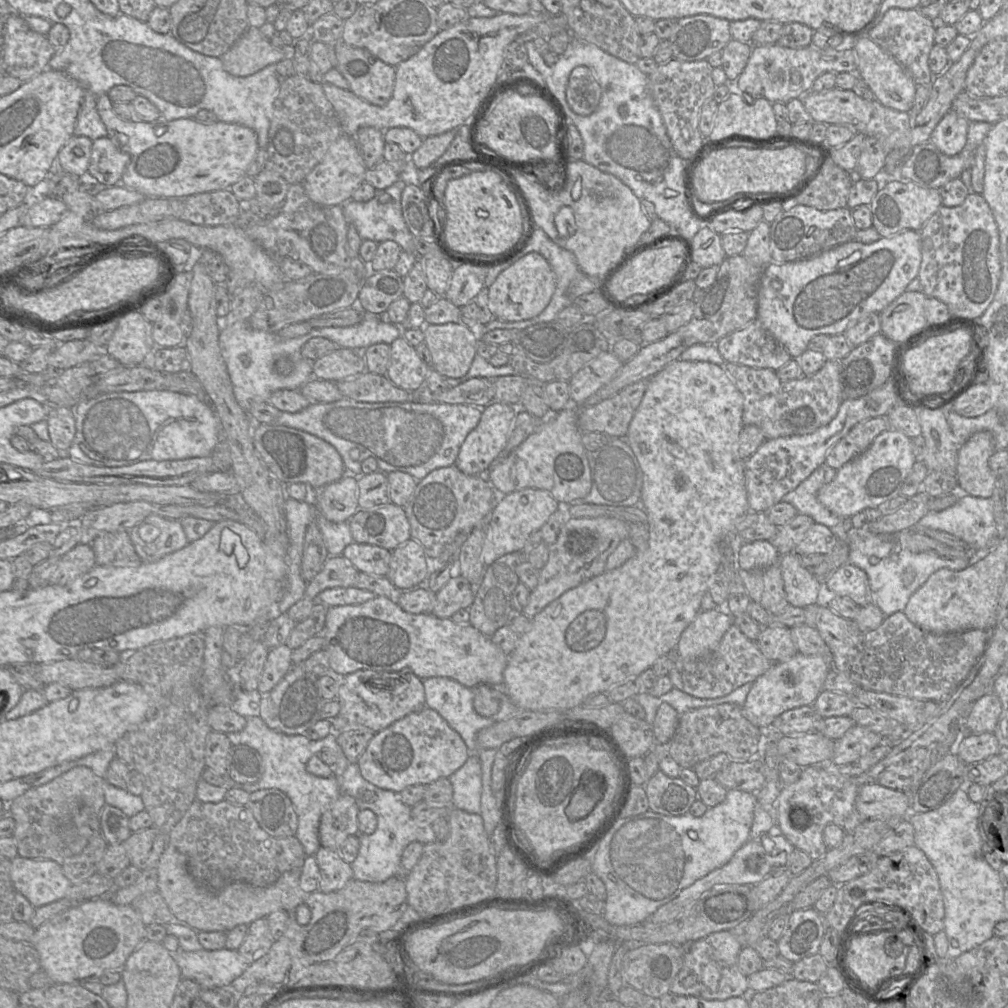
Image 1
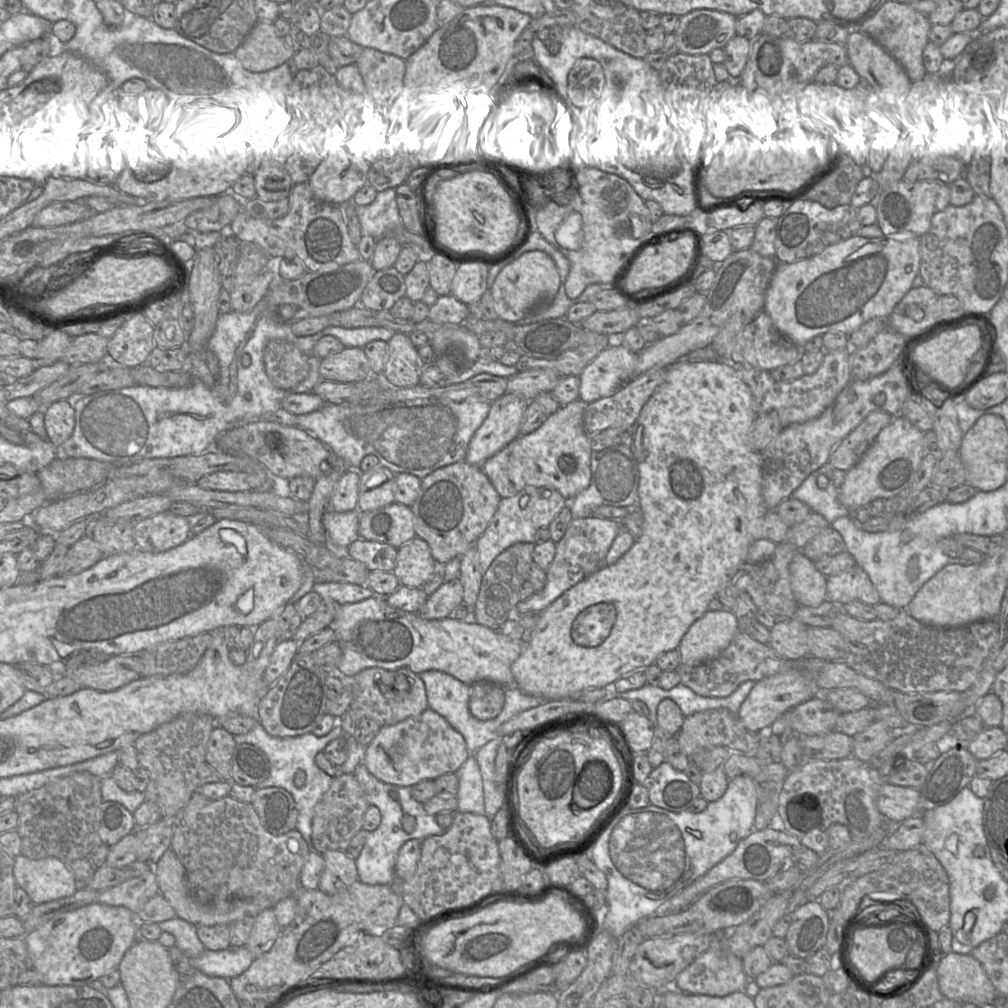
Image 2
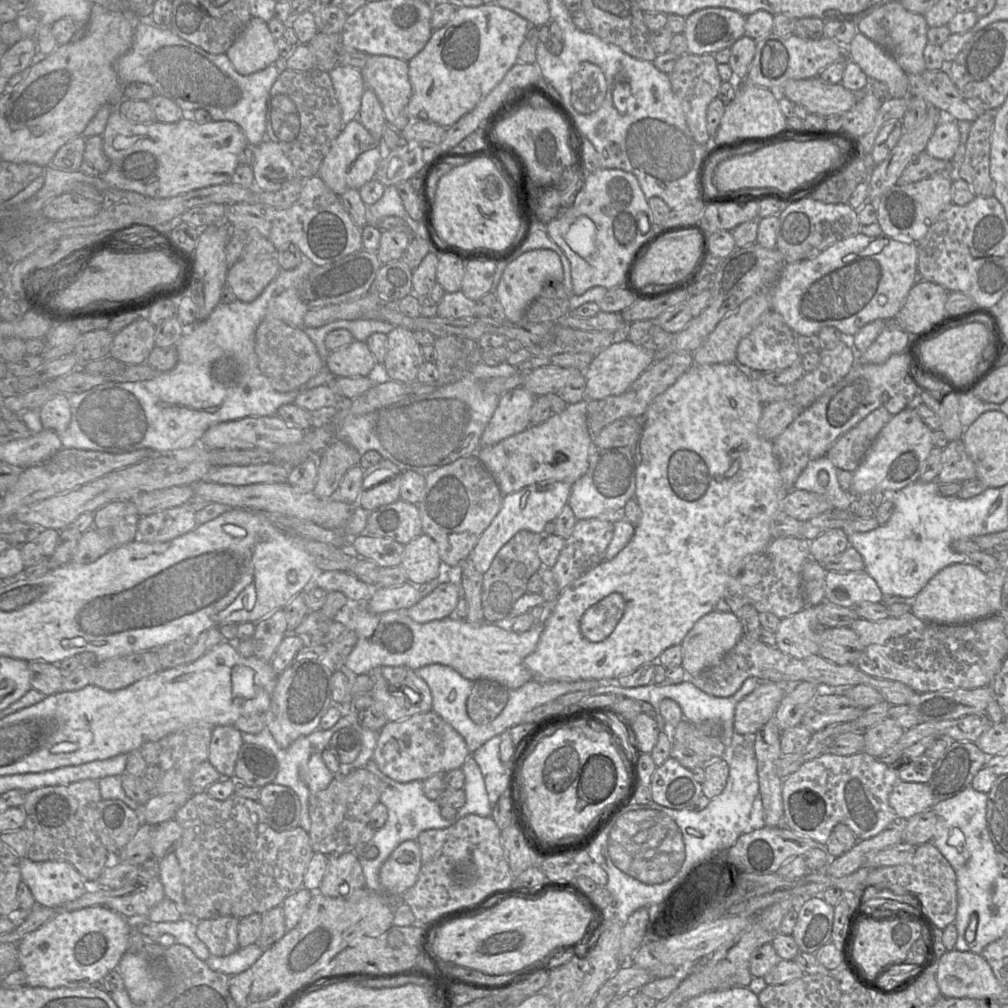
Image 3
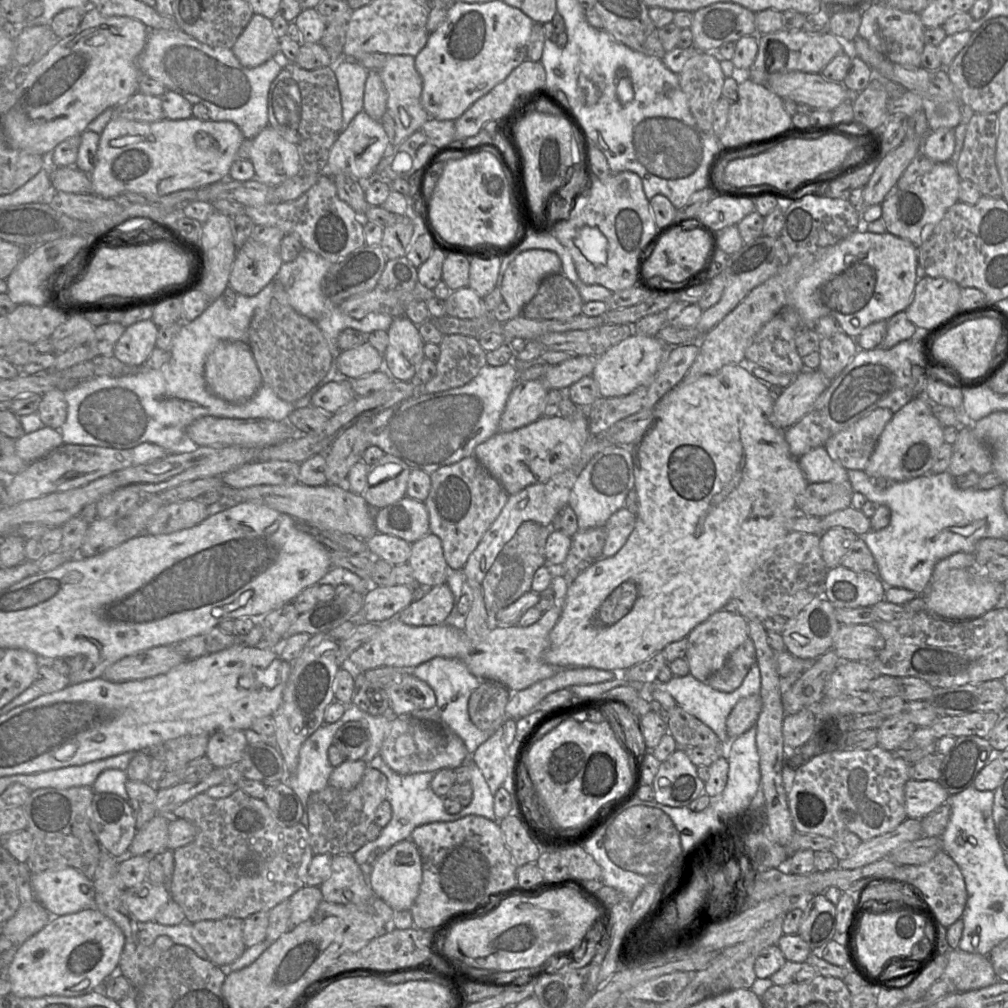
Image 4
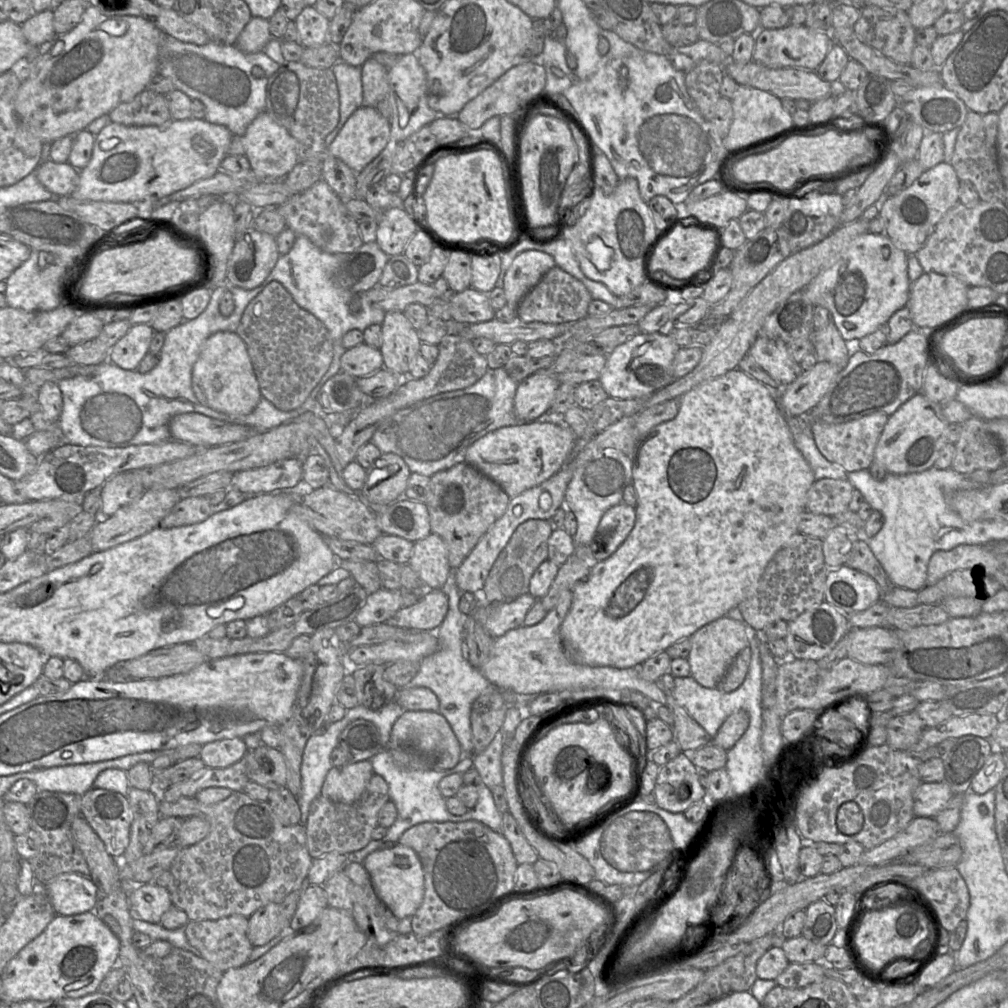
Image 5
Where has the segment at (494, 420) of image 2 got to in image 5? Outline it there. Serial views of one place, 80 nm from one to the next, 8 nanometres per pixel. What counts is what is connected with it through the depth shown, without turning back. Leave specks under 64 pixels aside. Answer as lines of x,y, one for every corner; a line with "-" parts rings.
534,373
518,383
514,410
521,423
536,421
549,411
560,386
556,377

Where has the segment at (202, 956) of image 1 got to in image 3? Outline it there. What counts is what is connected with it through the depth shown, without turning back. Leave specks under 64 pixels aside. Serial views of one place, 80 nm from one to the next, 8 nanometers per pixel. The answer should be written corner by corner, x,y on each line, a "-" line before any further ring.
254,943
244,948
239,948
225,957
210,955
205,960
205,963
213,971
234,976
249,969
260,958
262,953
263,950

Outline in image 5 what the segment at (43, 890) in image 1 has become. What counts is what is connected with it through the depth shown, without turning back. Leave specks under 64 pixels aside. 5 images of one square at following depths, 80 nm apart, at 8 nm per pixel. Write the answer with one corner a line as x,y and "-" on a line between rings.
75,872
63,873
50,880
45,889
58,915
94,911
96,886
90,877

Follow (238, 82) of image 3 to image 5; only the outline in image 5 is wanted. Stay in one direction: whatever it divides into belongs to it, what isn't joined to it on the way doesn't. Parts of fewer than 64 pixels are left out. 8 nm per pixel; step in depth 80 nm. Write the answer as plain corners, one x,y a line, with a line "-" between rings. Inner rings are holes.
164,36
159,50
158,74
170,79
176,90
200,100
206,106
206,121
227,127
233,135
244,136
249,124
265,111
269,78
286,63
281,40
273,37
263,52
244,53
236,45
211,41
206,45
195,45
-
254,66
264,70
263,77
253,76

